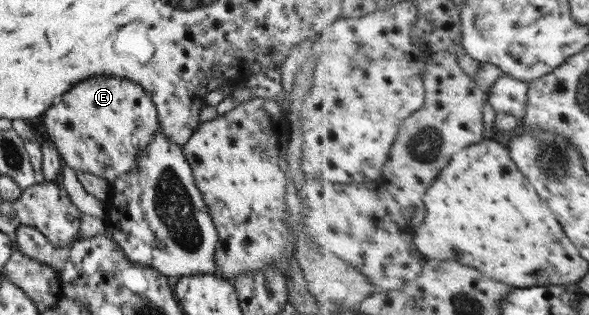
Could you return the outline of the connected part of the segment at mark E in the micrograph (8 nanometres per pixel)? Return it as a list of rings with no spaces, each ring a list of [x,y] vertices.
[[[110,75],[84,79],[54,99],[42,114],[42,125],[63,166],[88,171],[108,183],[136,167],[136,157],[159,129],[155,106],[142,87]]]

